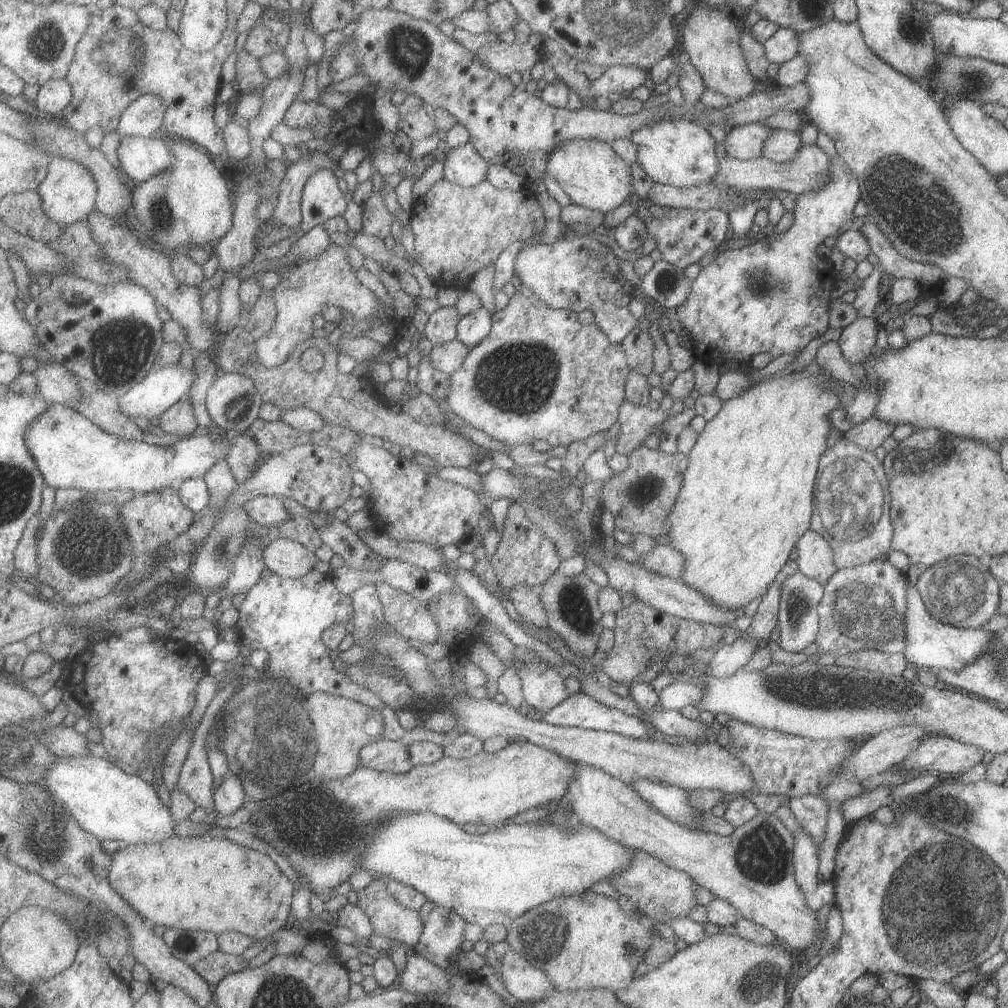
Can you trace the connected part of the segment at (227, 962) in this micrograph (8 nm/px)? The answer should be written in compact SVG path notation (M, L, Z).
M220 949L216 954L200 960L194 968L217 988L224 977L248 969L249 963L242 955L228 954Z

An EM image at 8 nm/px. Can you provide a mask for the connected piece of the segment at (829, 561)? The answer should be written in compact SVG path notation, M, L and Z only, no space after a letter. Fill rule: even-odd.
M807 530L797 542L799 571L825 585L837 571L834 552L818 532Z

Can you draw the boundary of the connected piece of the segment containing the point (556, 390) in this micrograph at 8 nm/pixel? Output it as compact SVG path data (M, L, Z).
M522 284L520 290L512 297L512 302L506 310L496 310L493 315L493 331L480 346L471 349L470 356L466 359L464 366L452 375L452 392L450 392L449 408L463 418L472 427L480 429L494 438L494 441L508 443L510 446L519 444L534 444L538 440L547 440L552 446L570 446L577 440L586 440L588 436L610 430L614 422L618 420L618 412L625 398L625 385L629 380L632 367L625 347L614 344L609 335L598 326L596 322L584 324L579 313L568 309L555 309L548 302L544 302L532 286Z

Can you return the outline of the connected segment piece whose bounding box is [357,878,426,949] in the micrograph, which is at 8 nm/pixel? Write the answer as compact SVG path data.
M377 878L373 882L358 892L360 907L370 918L373 930L378 936L385 936L394 940L400 940L409 947L416 949L420 944L422 935L426 928L425 919L418 909L411 909L404 906L397 898L390 894L388 878Z

